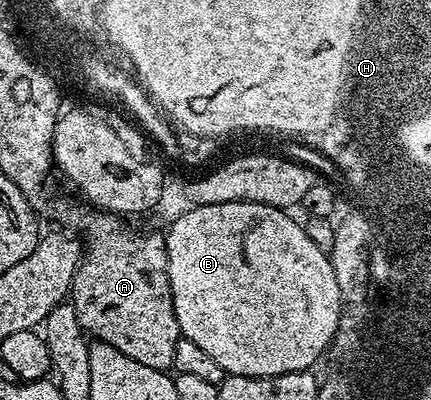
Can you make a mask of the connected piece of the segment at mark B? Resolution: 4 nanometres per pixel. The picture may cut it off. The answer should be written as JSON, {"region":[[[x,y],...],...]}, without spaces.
{"region":[[[239,200],[225,204],[198,204],[187,209],[166,231],[168,245],[168,277],[174,302],[174,314],[178,318],[181,337],[196,345],[202,346],[218,366],[222,366],[229,376],[277,376],[291,372],[306,372],[315,365],[316,359],[326,350],[326,346],[334,338],[338,330],[342,301],[338,290],[338,281],[334,279],[334,266],[329,253],[323,252],[314,242],[310,242],[310,234],[306,234],[303,223],[295,220],[283,208],[275,208],[269,204],[255,204]]]}

